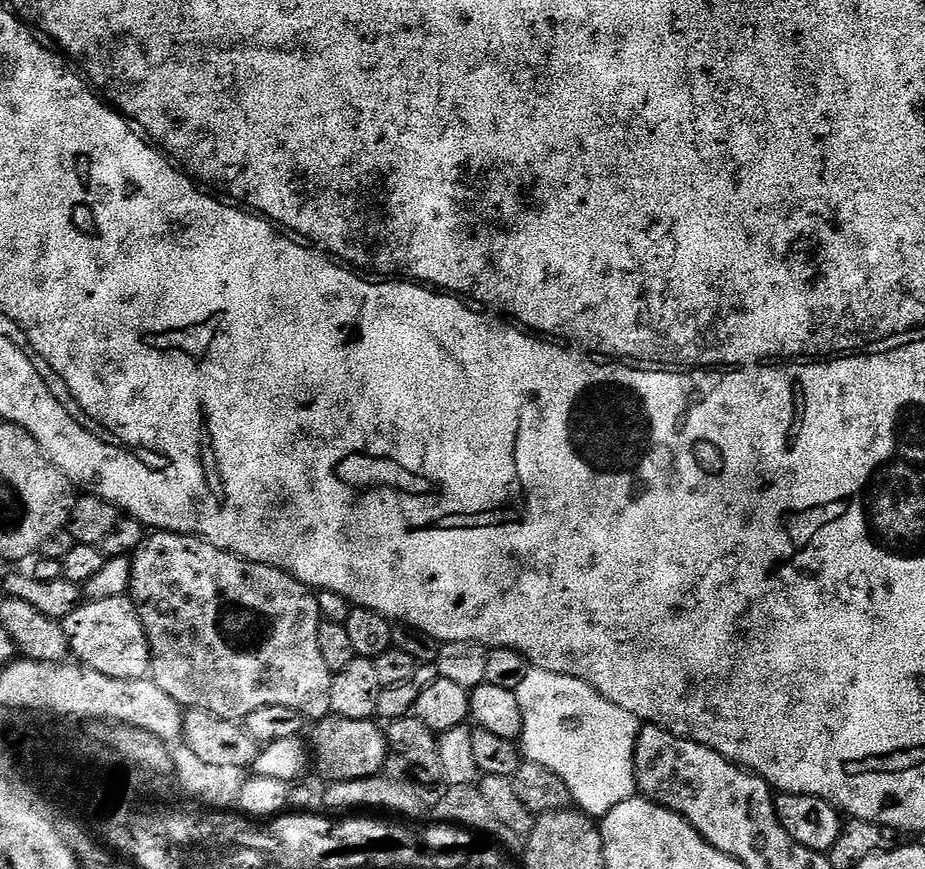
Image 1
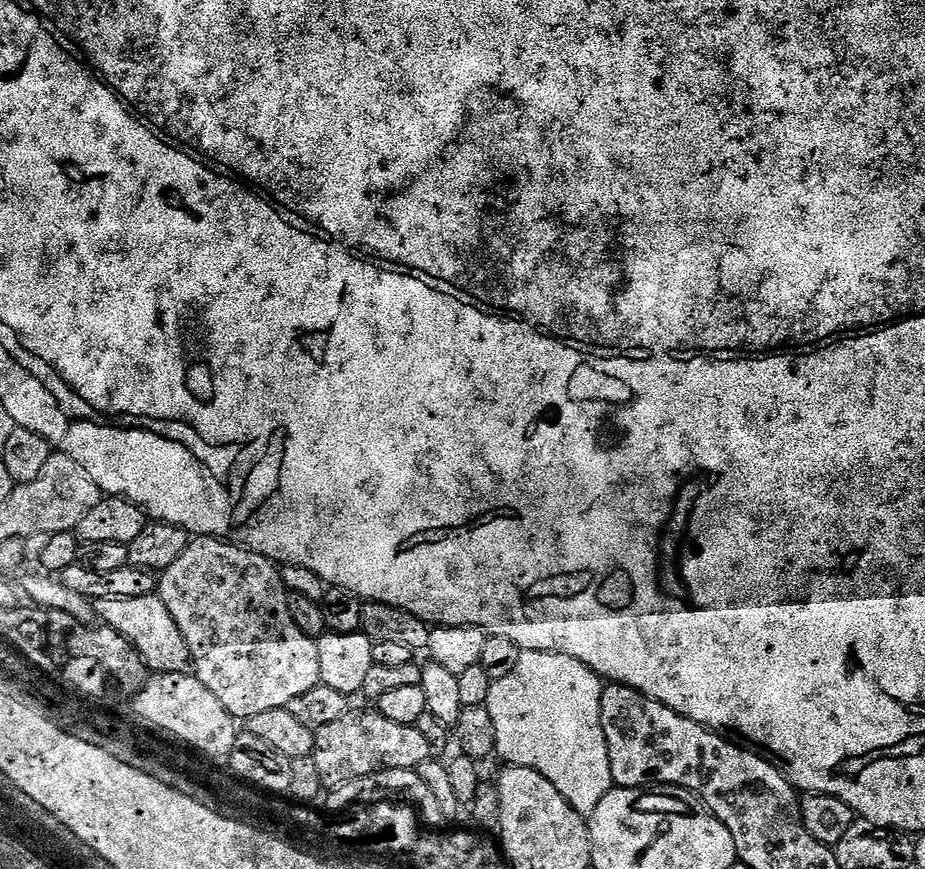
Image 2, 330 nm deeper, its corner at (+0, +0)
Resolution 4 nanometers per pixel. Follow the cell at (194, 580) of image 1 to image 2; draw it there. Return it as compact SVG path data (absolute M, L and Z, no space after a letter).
M196 536L189 539L181 557L159 573L158 595L166 602L166 608L186 638L192 655L191 671L237 721L247 722L254 714L286 708L293 698L321 684L318 646L315 640L298 630L290 615L288 593L281 569L273 561L227 538Z

